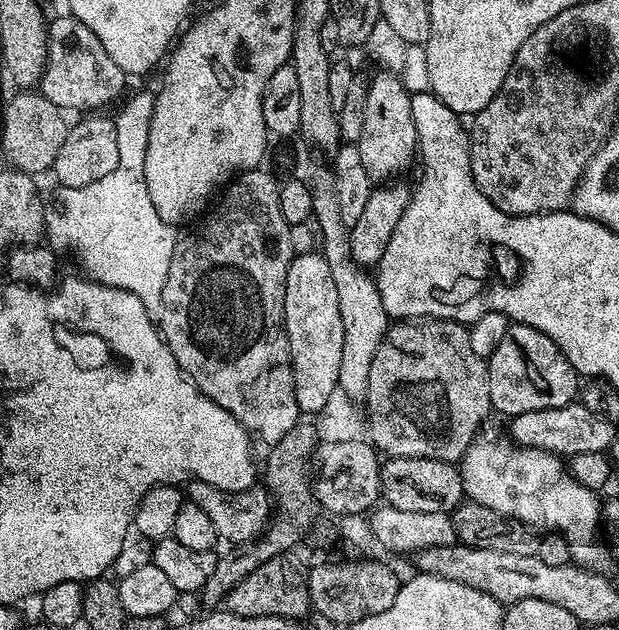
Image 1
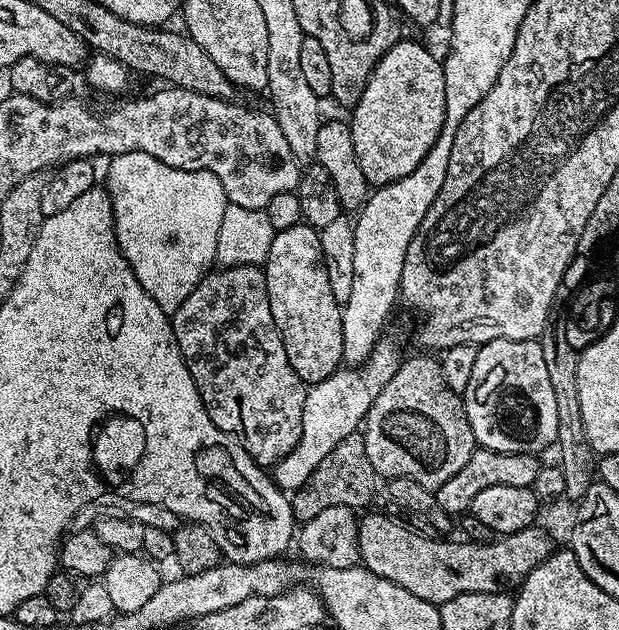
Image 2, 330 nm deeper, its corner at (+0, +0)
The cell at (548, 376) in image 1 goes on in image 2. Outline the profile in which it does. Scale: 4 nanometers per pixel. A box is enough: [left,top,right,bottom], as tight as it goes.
[462,339,558,454]

